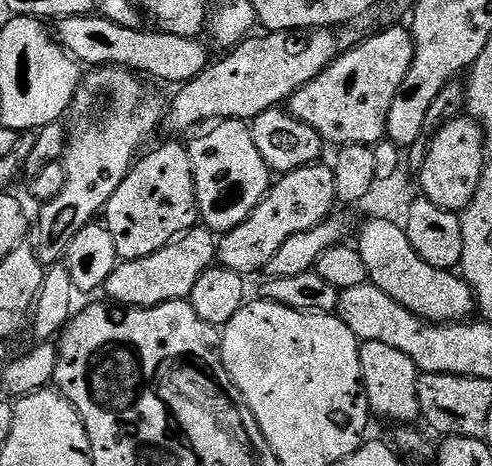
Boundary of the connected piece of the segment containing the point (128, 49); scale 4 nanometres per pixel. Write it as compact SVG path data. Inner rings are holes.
M64 16L53 24L53 38L83 66L118 66L144 77L156 76L167 84L182 86L202 74L209 65L207 48L199 38L177 38L177 34L117 26L104 16Z

